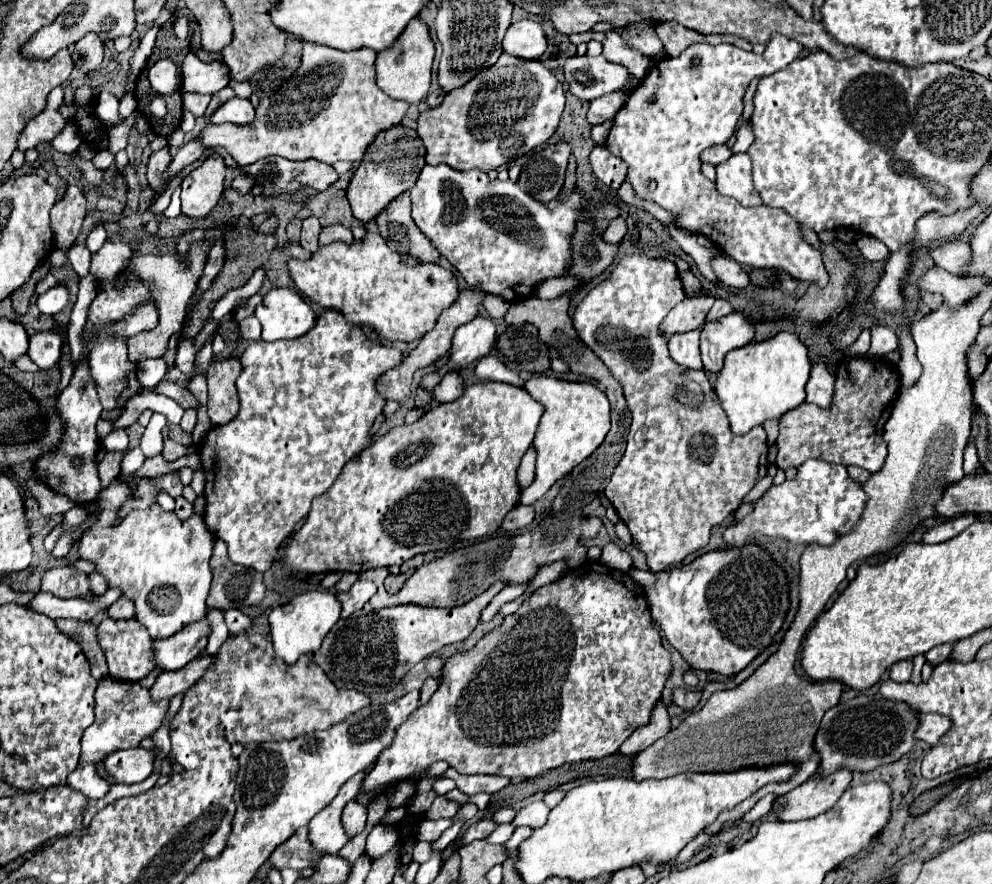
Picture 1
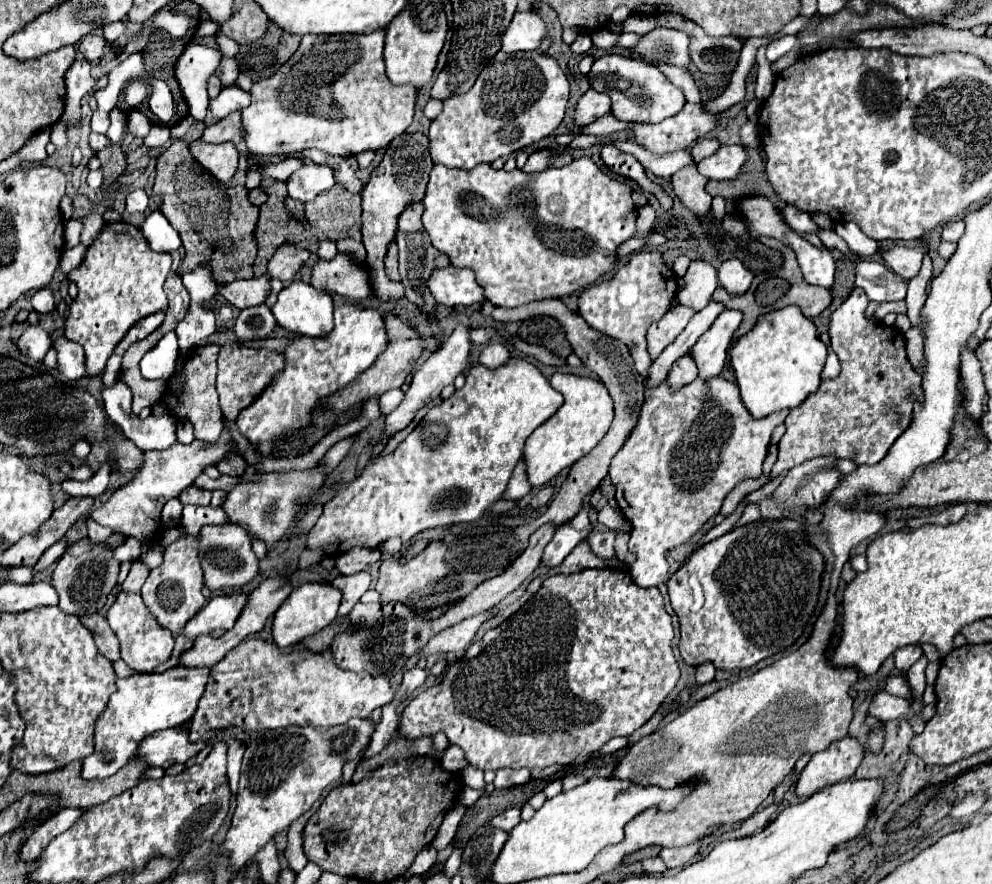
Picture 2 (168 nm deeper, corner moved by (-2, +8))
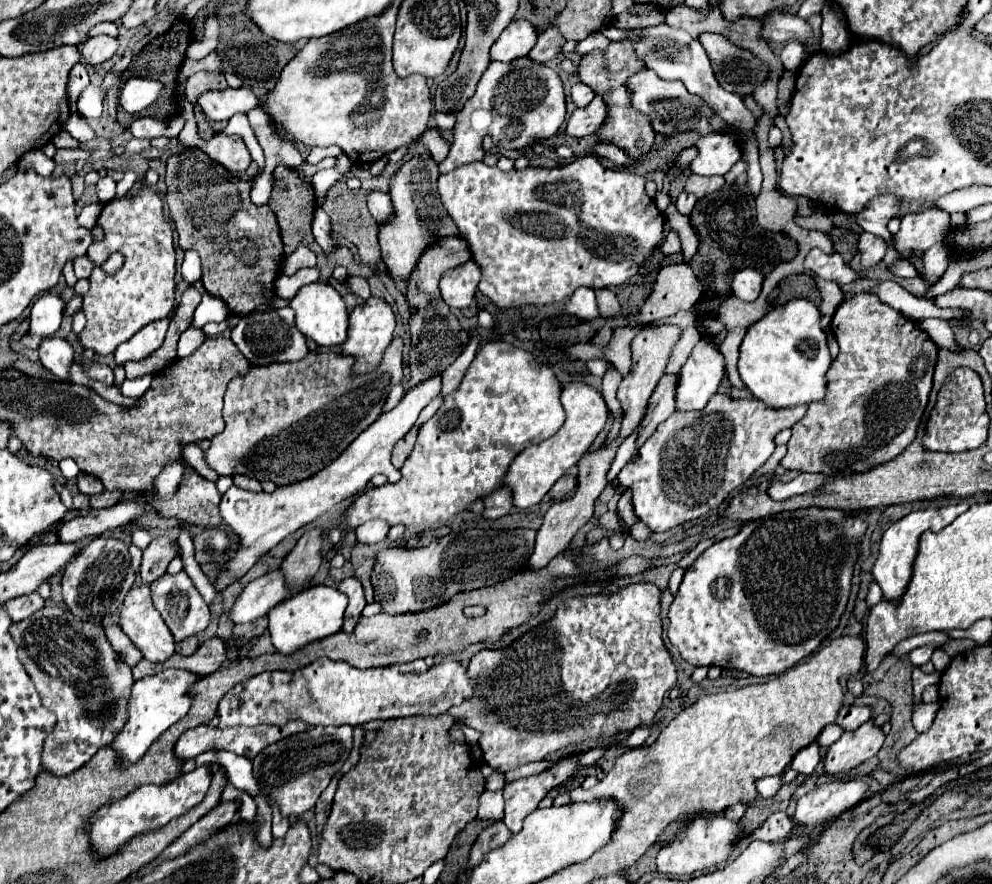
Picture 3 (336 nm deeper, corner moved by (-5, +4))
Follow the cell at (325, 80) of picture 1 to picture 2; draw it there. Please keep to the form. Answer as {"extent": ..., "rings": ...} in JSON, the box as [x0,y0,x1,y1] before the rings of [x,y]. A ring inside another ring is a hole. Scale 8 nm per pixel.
{"extent":[241,32,415,156],"rings":[[[373,32],[369,36],[315,36],[315,34],[305,34],[303,40],[301,40],[301,46],[299,50],[291,56],[291,60],[281,66],[281,70],[267,78],[267,80],[261,80],[257,84],[253,84],[251,88],[251,106],[241,110],[241,130],[243,130],[243,140],[247,144],[247,150],[253,154],[253,156],[293,156],[301,150],[307,150],[307,148],[317,148],[317,150],[323,150],[327,154],[337,154],[337,156],[353,156],[357,152],[365,152],[365,150],[379,150],[379,148],[385,148],[389,144],[389,140],[393,140],[393,136],[399,136],[401,132],[405,132],[413,120],[413,112],[415,112],[415,88],[405,84],[405,86],[393,86],[389,82],[389,78],[385,76],[385,66],[383,66],[383,38],[385,38],[385,32]]]}

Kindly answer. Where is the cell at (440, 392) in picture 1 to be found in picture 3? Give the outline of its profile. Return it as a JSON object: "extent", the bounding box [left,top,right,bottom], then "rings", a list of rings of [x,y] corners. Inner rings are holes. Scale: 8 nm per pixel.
{"extent":[415,395,443,432],"rings":[[[438,395],[436,398],[433,399],[420,413],[420,417],[418,418],[417,422],[415,423],[418,426],[418,432],[420,430],[421,425],[418,424],[423,424],[426,421],[428,421],[434,414],[438,411],[440,406],[443,404],[443,396]]]}

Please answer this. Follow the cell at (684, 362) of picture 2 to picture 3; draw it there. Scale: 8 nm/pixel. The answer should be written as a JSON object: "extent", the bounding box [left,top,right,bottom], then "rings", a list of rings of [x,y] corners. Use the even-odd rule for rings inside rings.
{"extent":[636,374,676,448],"rings":[[[676,374],[662,376],[648,400],[648,412],[638,428],[636,448],[640,448],[648,440],[648,436],[652,436],[652,432],[658,428],[658,424],[664,422],[674,412],[674,390],[676,390]]]}

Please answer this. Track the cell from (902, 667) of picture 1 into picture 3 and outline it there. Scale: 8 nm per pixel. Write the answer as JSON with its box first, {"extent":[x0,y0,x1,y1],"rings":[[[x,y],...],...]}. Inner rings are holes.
{"extent":[908,646,936,666],"rings":[[[922,646],[922,648],[916,648],[916,650],[912,650],[912,652],[908,654],[908,656],[910,656],[910,662],[916,664],[916,666],[920,666],[920,664],[924,664],[924,662],[930,660],[930,656],[932,656],[934,650],[936,650],[934,646]]]}

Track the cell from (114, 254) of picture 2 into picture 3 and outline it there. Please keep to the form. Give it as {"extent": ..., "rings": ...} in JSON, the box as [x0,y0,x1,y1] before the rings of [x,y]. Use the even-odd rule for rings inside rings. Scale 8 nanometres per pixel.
{"extent":[80,184,174,354],"rings":[[[142,184],[142,190],[132,196],[116,198],[104,204],[98,222],[104,232],[102,242],[94,242],[88,248],[88,256],[96,268],[90,276],[90,290],[84,294],[84,314],[88,324],[80,334],[80,342],[96,354],[112,354],[118,344],[130,340],[146,324],[166,318],[174,310],[174,244],[170,218],[164,214],[160,196]],[[120,252],[124,264],[114,274],[102,270],[102,264],[110,254]]]}

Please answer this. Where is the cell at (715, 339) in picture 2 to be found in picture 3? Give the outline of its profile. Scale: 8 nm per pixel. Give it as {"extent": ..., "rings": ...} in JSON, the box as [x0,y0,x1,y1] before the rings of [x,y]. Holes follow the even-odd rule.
{"extent":[676,338,724,412],"rings":[[[702,338],[686,364],[682,366],[678,374],[678,384],[676,384],[676,410],[686,412],[686,410],[702,410],[708,400],[716,394],[720,380],[724,376],[724,356],[716,346],[708,340]]]}

